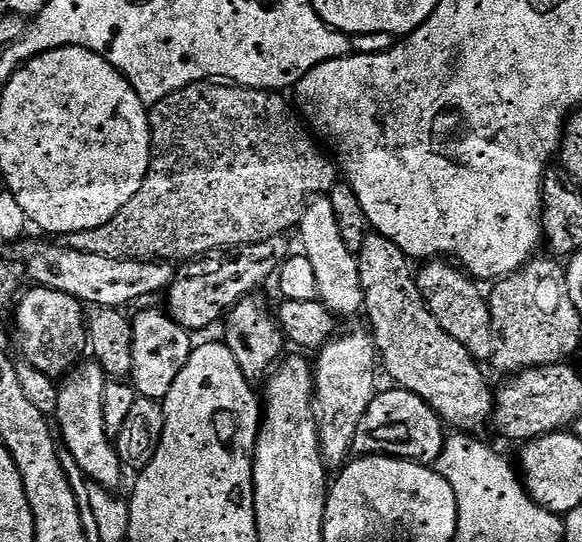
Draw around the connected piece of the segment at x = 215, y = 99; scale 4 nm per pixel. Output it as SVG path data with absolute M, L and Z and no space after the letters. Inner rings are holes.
M224 80L193 82L189 86L184 86L182 90L171 92L171 96L152 103L148 107L148 112L151 135L149 171L139 192L135 192L135 196L131 196L131 200L127 200L127 204L123 204L123 208L119 208L119 212L115 212L115 216L107 220L107 224L99 228L64 235L64 245L70 250L91 252L95 256L111 256L111 260L184 264L190 260L208 256L212 250L222 251L234 246L254 246L257 242L266 242L272 238L288 235L287 232L292 226L293 229L300 227L301 217L310 202L318 196L328 195L332 187L339 182L339 170L334 159L315 141L314 135L307 129L306 123L299 117L290 99L288 102L285 96L272 90L252 90L249 86L238 86Z

